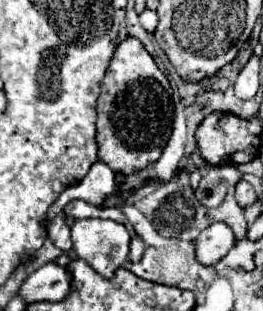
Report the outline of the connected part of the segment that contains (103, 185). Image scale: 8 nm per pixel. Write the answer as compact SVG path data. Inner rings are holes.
M96 162L88 174L74 186L68 186L60 196L58 200L50 206L48 210L48 218L46 218L46 224L53 220L58 212L63 211L64 206L72 200L84 200L92 206L100 206L108 196L113 194L117 189L115 184L115 173L104 164L104 162Z

